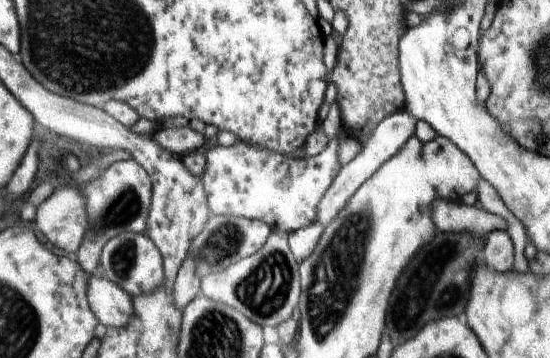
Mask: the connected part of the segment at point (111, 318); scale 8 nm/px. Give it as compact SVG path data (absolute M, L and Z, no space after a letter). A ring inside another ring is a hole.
M103 275L89 277L88 300L90 309L104 327L118 329L134 318L131 295Z

